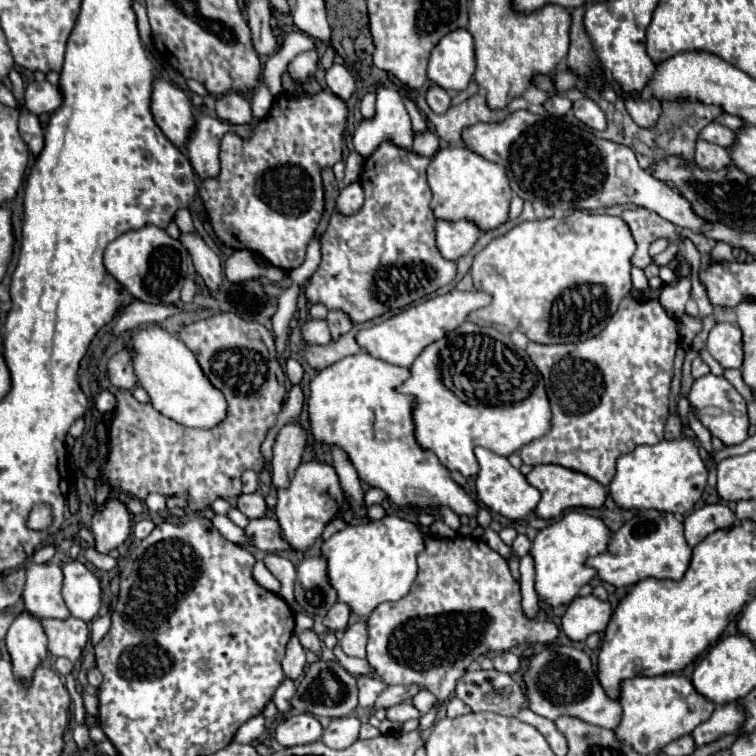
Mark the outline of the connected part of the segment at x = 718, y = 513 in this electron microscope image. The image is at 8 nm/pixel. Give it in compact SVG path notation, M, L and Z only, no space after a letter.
M706 504L694 512L690 512L684 520L684 534L690 546L696 546L708 534L734 526L736 516L726 504Z

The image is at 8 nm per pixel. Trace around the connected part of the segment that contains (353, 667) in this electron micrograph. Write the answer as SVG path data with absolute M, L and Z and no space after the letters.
M336 644L336 648L334 648L334 654L336 654L338 662L340 662L340 664L342 664L342 666L344 666L344 668L350 672L350 674L354 674L354 676L362 676L362 674L370 674L370 672L372 672L366 660L346 656L338 644Z

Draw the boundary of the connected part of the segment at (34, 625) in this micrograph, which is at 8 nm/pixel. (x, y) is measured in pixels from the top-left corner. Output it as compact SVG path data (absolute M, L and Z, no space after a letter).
M20 612L8 628L6 646L12 656L14 672L20 680L30 680L34 668L46 658L46 634L38 616Z

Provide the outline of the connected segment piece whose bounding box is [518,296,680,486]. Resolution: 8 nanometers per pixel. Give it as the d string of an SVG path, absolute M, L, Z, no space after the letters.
M626 296L620 302L616 316L594 338L578 344L536 344L530 342L526 352L544 376L550 406L552 406L552 430L520 448L524 464L560 464L570 470L578 470L600 484L608 486L616 474L616 460L622 454L632 452L640 444L658 444L664 438L664 424L668 418L670 384L674 378L674 354L680 346L680 334L676 318L672 318L658 300L638 302Z

